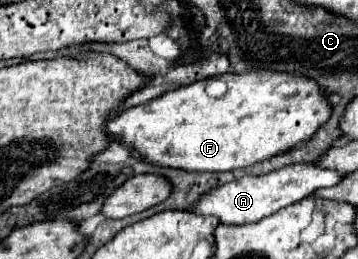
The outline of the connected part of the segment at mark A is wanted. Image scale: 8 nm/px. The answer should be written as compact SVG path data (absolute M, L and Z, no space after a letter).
M298 163L298 165L282 167L282 169L266 173L266 175L256 175L256 177L246 175L238 181L218 185L218 187L210 189L208 193L200 195L200 199L194 203L194 207L190 211L196 213L196 215L218 217L218 221L224 223L224 225L256 223L262 217L268 217L282 207L288 207L292 203L302 201L304 197L310 197L320 187L332 187L334 183L338 183L340 177L342 177L342 173L322 169L322 167L312 165L312 163L304 163L304 165Z

